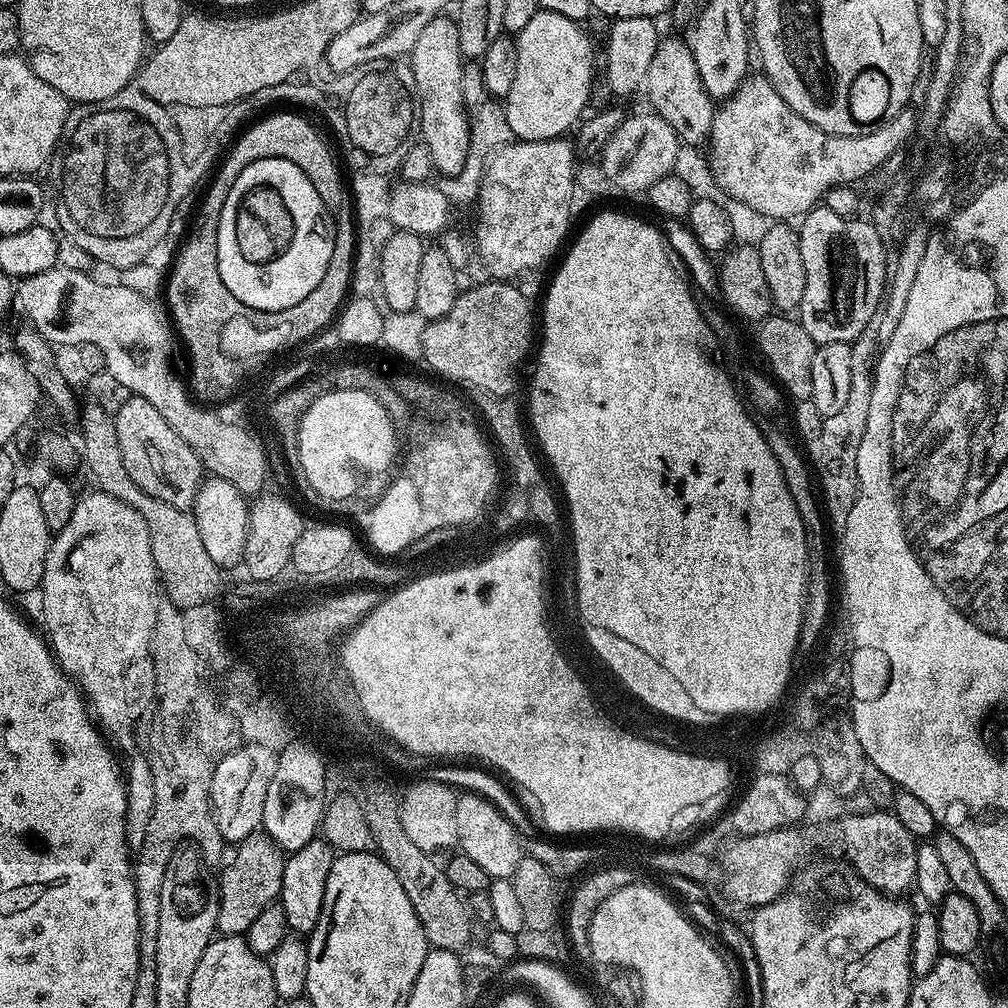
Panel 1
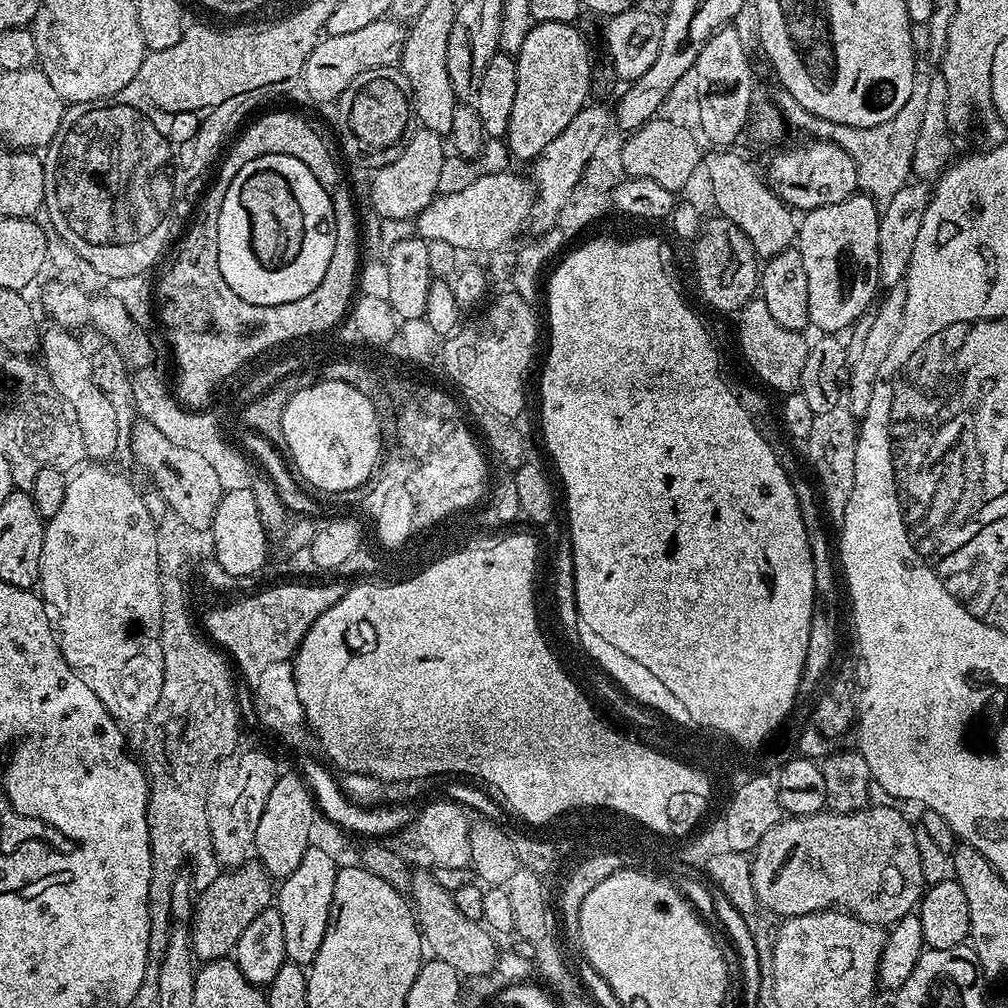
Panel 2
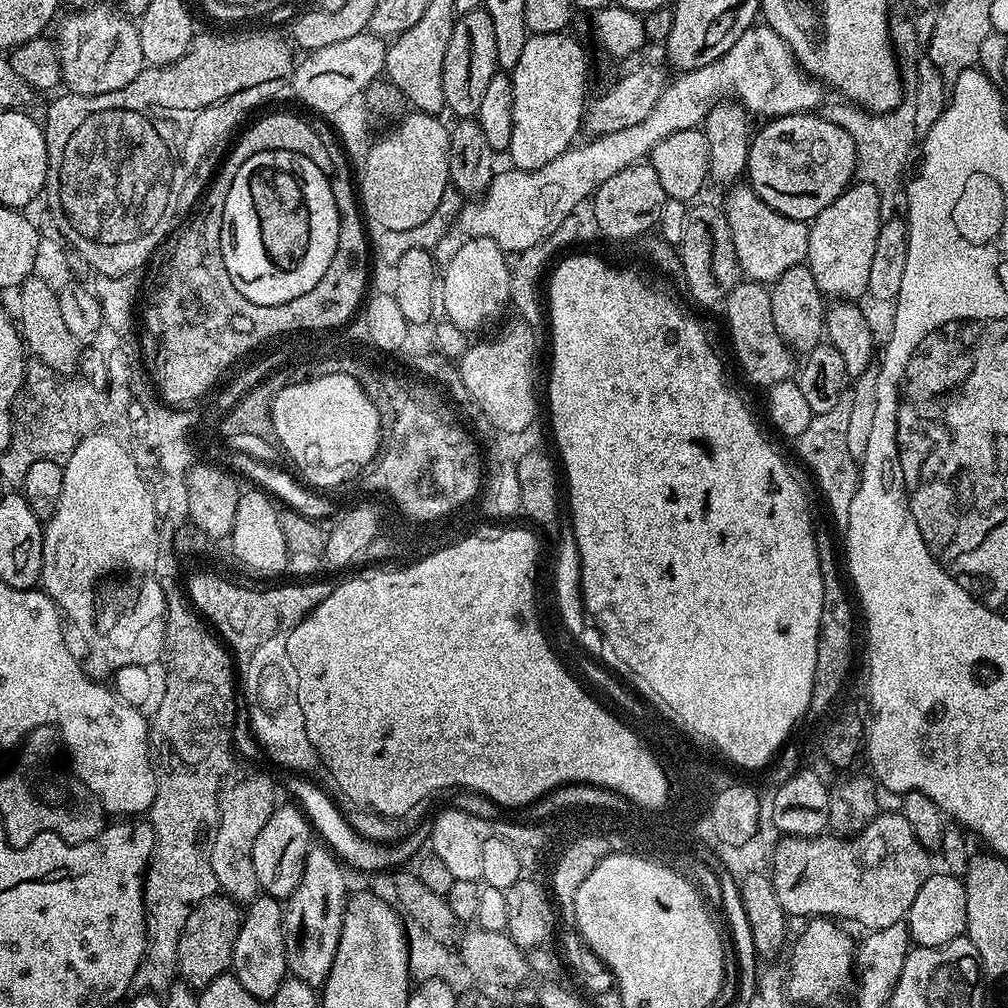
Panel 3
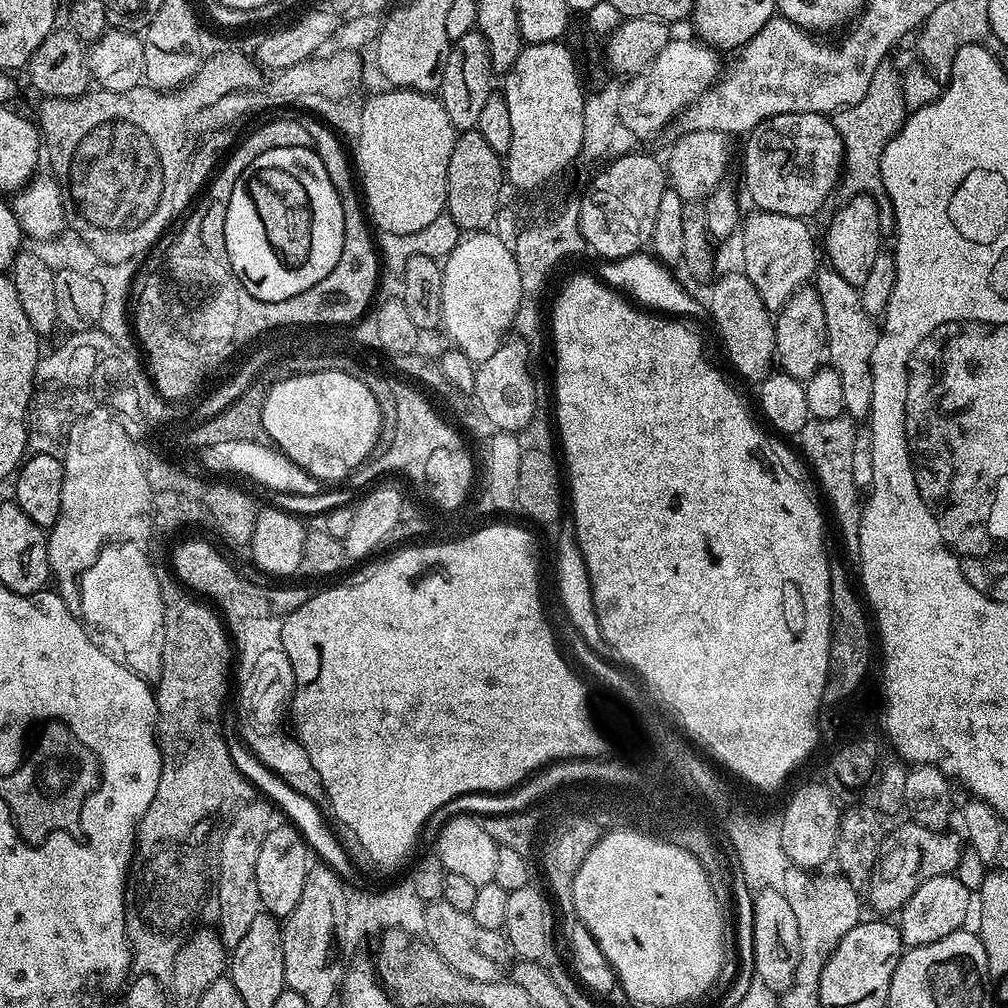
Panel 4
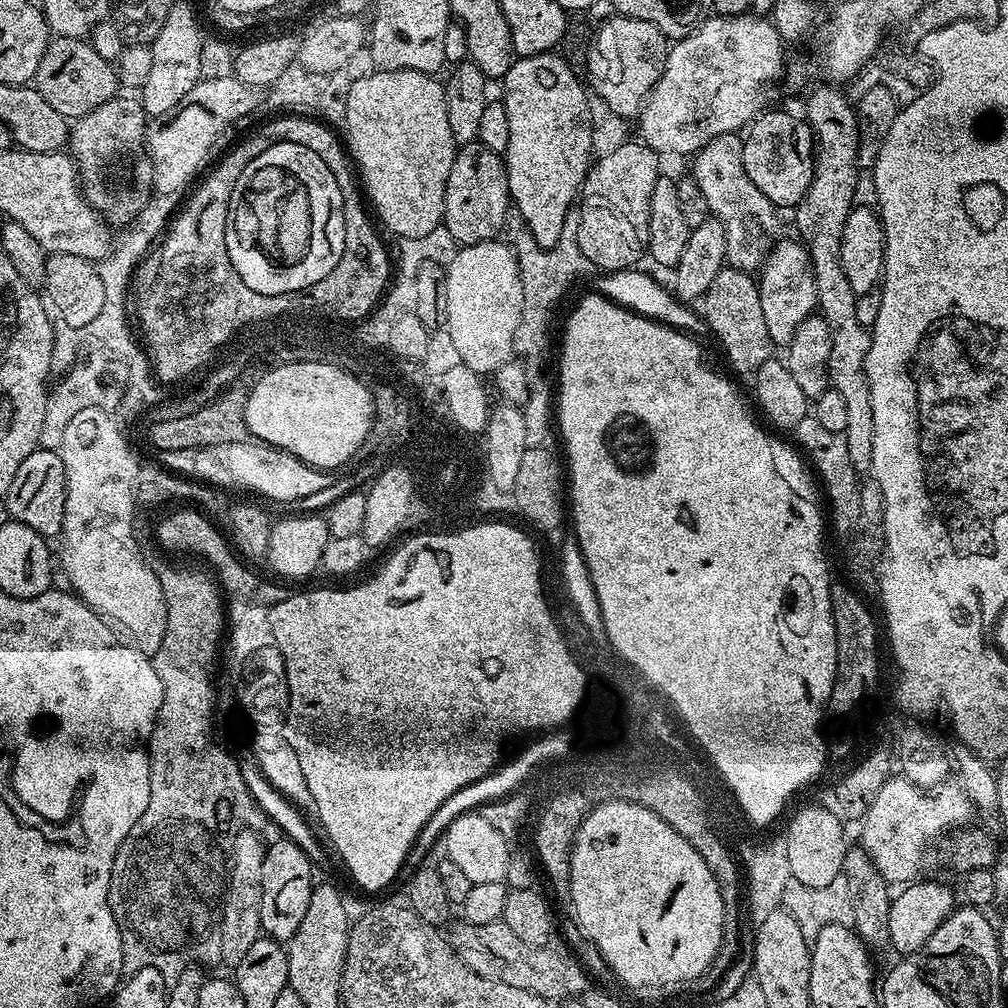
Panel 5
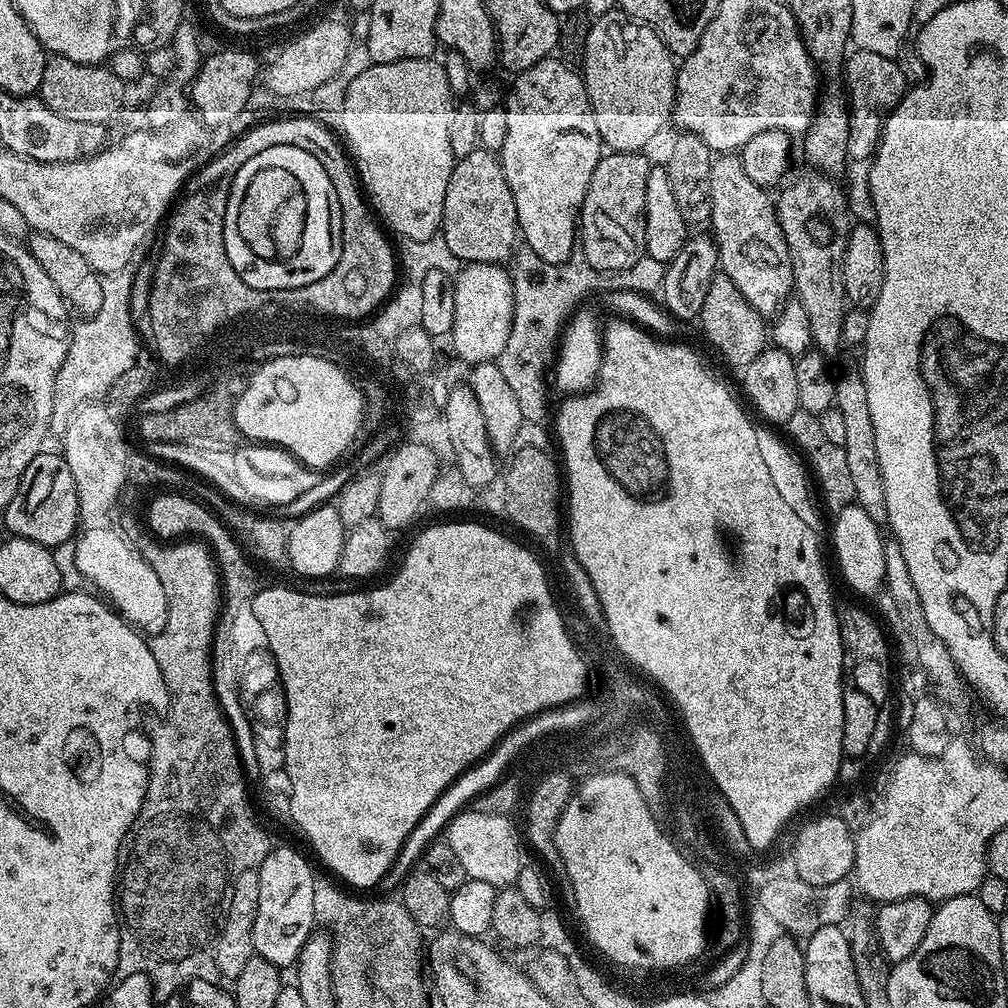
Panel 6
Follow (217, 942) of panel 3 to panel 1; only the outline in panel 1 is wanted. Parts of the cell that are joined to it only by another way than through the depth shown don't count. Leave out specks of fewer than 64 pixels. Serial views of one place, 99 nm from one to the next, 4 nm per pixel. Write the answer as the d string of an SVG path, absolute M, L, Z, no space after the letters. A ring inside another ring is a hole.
M262 830L241 840L233 852L230 864L218 878L220 910L216 926L225 936L245 935L262 910L279 899L284 873L284 853Z

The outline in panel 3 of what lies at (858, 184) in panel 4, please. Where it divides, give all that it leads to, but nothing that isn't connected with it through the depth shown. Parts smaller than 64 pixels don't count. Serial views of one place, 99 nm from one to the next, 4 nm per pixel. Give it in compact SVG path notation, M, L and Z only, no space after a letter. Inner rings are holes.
M913 19L896 21L891 25L893 51L897 55L910 58L912 62L901 65L901 83L904 85L904 97L898 105L886 112L870 112L867 109L848 102L840 104L823 105L820 110L822 118L832 124L844 128L850 134L857 152L855 179L859 183L874 186L878 190L881 205L896 201L900 196L900 178L904 172L908 156L914 150L918 133L916 131L916 104L917 90L919 90L919 70L914 61L922 54L922 45L916 38L916 28ZM916 138L916 141L914 142ZM913 146L913 148L912 148Z

